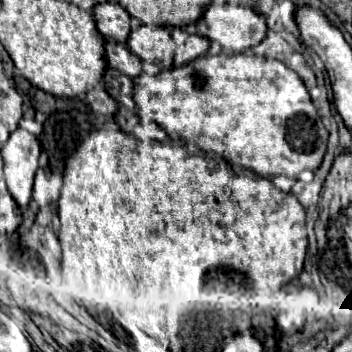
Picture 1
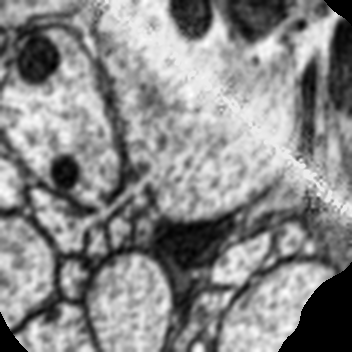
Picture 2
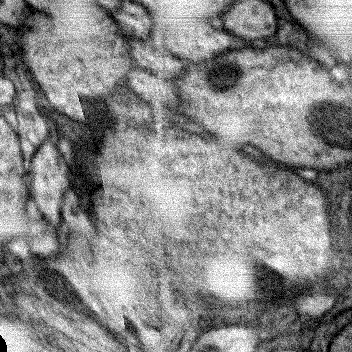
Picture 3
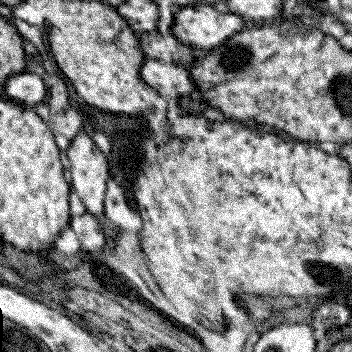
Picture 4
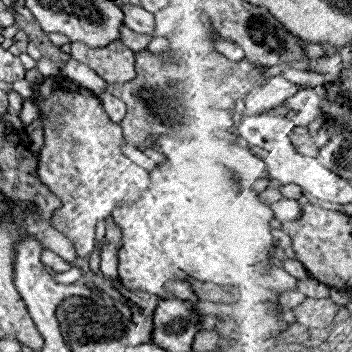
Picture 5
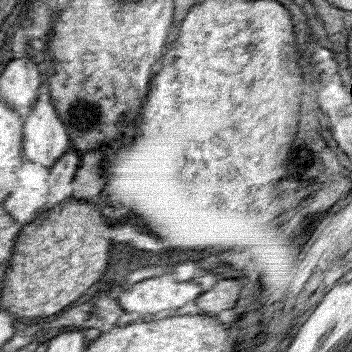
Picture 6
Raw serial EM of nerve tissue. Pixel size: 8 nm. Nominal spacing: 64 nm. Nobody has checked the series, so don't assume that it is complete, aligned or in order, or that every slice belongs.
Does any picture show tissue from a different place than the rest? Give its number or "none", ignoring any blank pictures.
5

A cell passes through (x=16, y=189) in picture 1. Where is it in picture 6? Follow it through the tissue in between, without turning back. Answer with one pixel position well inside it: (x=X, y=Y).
(x=166, y=291)

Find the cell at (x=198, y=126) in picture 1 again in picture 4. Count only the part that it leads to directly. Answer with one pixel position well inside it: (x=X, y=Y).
(x=298, y=80)

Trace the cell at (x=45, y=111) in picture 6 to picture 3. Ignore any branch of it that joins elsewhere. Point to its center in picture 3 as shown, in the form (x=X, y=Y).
(x=192, y=41)

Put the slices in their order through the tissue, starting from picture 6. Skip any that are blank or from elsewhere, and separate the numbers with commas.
6, 4, 3, 2, 1

